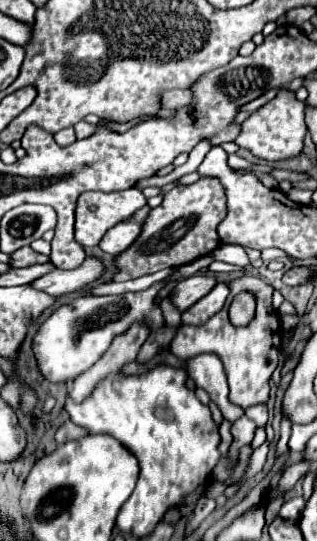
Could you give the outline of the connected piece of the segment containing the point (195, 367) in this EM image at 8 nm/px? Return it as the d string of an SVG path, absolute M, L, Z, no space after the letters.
M200 354L186 362L186 372L190 378L194 378L196 386L204 388L210 396L210 400L220 408L222 418L228 422L236 422L244 410L236 404L230 404L228 400L228 384L226 374L222 368L222 362L214 354Z

